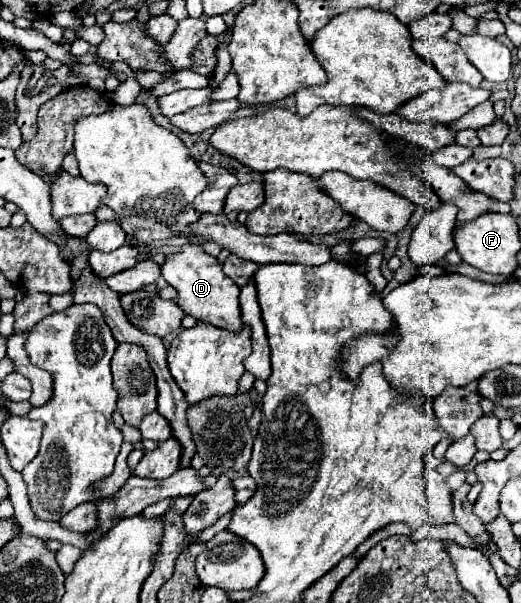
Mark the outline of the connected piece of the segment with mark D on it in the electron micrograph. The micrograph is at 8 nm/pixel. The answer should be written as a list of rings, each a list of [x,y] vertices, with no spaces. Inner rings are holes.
[[[184,245],[180,253],[166,255],[166,263],[162,265],[162,277],[178,291],[178,305],[186,315],[192,315],[196,321],[214,325],[218,329],[240,331],[240,287],[224,275],[222,265],[216,257],[210,257],[202,251],[200,245]]]

